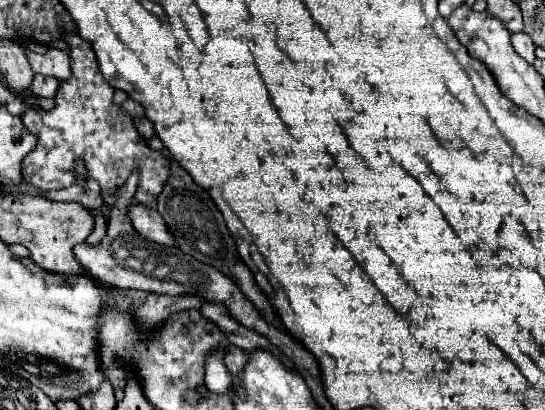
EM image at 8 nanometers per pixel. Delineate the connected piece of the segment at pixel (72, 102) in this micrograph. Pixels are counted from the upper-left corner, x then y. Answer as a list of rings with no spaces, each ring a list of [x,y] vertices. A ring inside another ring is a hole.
[[[71,33],[71,37],[63,39],[71,47],[73,75],[69,81],[61,81],[59,93],[55,95],[55,107],[51,111],[25,113],[23,117],[25,127],[39,137],[37,149],[23,161],[23,179],[43,191],[69,187],[75,181],[73,161],[81,157],[85,159],[87,175],[95,179],[101,189],[111,189],[123,185],[129,173],[137,167],[141,171],[141,181],[135,199],[141,205],[149,205],[157,199],[169,177],[169,161],[161,151],[153,151],[147,147],[145,139],[137,133],[131,115],[113,103],[115,89],[99,71],[99,63],[91,43],[77,33]]]

